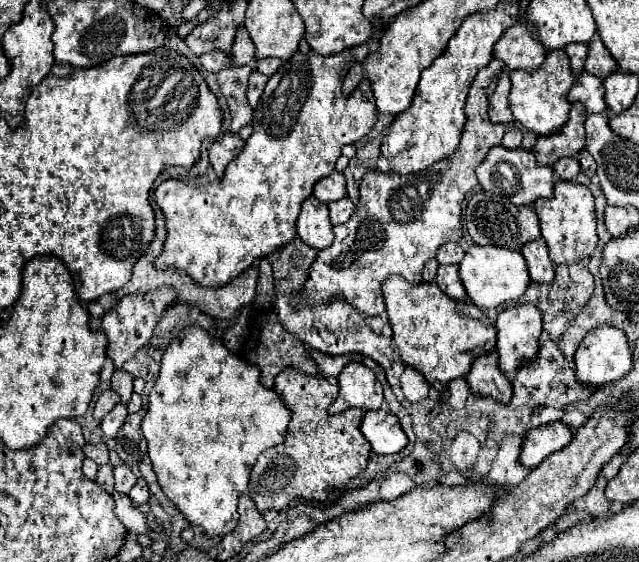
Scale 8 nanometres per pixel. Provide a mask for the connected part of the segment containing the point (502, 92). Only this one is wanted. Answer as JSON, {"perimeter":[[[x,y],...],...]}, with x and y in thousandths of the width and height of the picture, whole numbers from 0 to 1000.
{"perimeter":[[[786,126],[776,148],[776,158],[767,173],[767,215],[770,219],[801,219],[804,215],[795,194],[795,162],[798,162],[798,137],[795,137],[795,126]]]}

